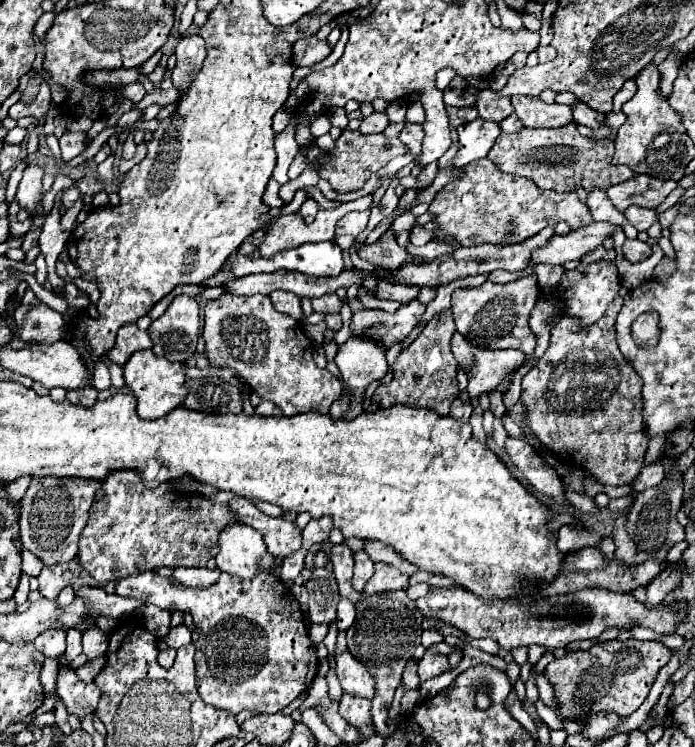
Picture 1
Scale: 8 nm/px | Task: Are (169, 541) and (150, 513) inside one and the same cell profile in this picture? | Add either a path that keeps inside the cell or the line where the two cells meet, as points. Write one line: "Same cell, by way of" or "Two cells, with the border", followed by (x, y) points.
Same cell, by way of (171, 531), (152, 528)

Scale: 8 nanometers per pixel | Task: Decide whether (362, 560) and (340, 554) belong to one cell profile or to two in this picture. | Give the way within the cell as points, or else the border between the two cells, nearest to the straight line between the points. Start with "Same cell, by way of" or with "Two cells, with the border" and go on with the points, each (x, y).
Two cells, with the border (354, 553), (355, 568), (354, 575), (352, 578), (352, 587), (353, 589), (355, 589), (357, 593), (363, 595)

